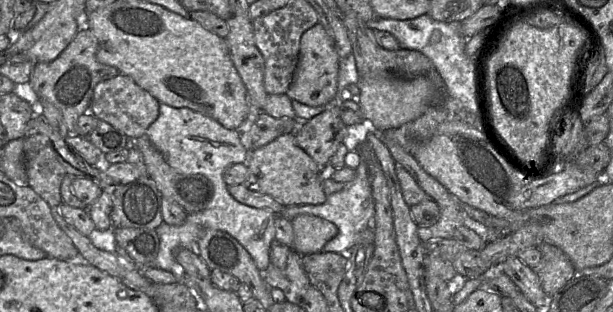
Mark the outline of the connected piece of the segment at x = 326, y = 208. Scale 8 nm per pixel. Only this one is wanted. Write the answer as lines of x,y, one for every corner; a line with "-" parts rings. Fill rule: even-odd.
359,153
359,165
355,169
355,172
355,178
351,182
346,183
341,191
328,196
323,204
288,206
284,207
279,214
290,222
298,215
310,214
319,216
333,223
338,228
338,234
324,245
322,251
342,254
347,260
350,257
350,249
357,235
371,226
375,216
375,202
372,196
369,169
361,153

